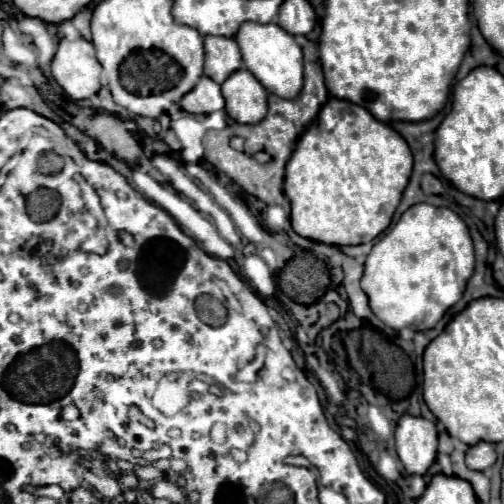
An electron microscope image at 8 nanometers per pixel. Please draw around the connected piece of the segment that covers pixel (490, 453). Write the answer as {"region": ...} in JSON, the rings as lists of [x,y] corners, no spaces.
{"region":[[[488,442],[470,446],[470,450],[466,452],[466,466],[468,466],[470,470],[484,472],[484,470],[488,470],[494,462],[496,462],[496,450],[494,450],[494,446],[488,444]]]}

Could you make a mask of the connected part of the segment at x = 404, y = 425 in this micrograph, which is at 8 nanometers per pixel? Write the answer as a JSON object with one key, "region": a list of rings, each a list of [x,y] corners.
{"region":[[[402,416],[396,426],[396,452],[408,474],[424,476],[436,460],[438,432],[422,416]]]}

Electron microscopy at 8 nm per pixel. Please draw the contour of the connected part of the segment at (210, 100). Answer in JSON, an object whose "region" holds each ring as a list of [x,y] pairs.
{"region":[[[202,76],[198,84],[180,100],[180,106],[190,114],[212,114],[224,108],[224,98],[220,86],[208,76]]]}

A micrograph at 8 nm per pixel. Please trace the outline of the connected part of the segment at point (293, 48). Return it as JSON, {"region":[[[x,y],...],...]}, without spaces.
{"region":[[[244,22],[234,36],[234,40],[240,46],[242,60],[254,76],[258,76],[258,82],[272,94],[280,98],[294,98],[302,90],[304,69],[303,52],[294,40],[292,34],[282,30],[278,24],[258,24],[258,22]]]}

